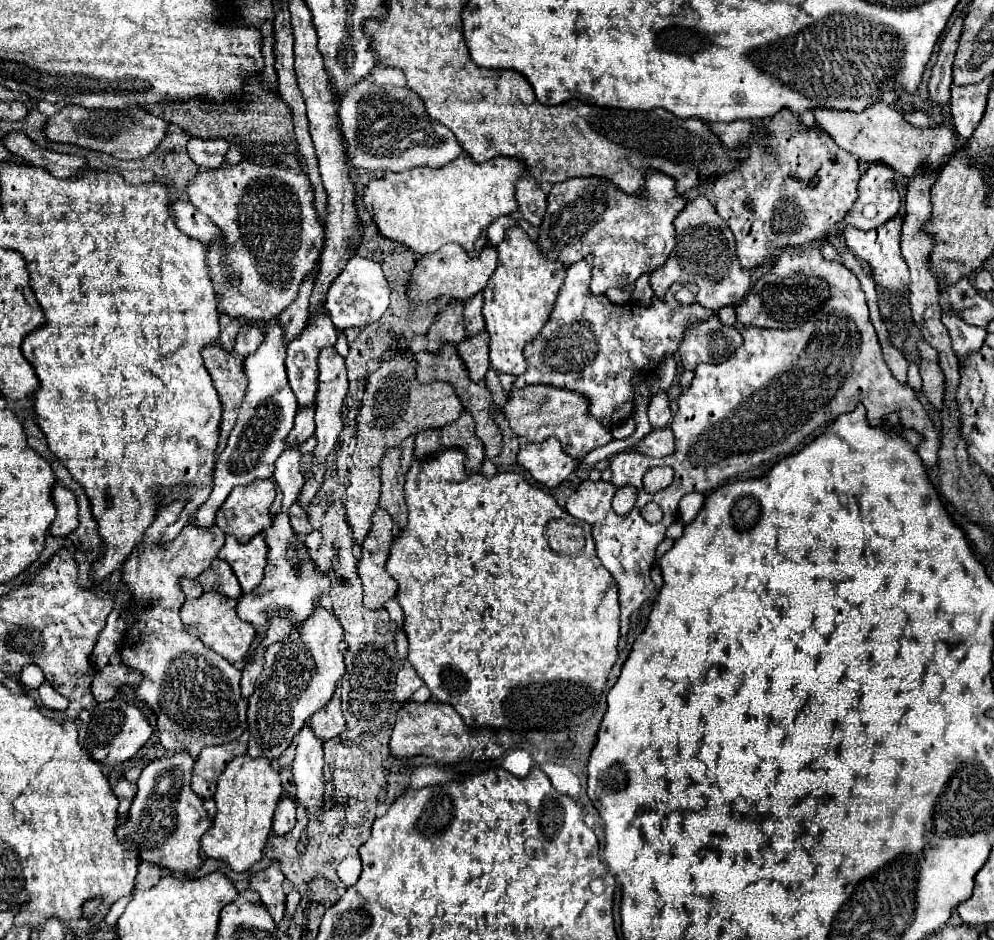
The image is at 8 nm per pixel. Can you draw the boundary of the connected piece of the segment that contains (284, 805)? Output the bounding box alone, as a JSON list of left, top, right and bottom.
[273,795,297,835]

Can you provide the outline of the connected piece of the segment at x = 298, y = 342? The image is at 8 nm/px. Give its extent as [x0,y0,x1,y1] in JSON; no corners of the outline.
[287,305,337,407]

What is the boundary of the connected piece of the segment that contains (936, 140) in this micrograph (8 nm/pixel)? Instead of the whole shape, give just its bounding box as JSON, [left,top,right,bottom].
[813,101,959,177]

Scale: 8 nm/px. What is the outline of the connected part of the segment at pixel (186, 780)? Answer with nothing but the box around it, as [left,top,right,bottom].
[117,749,211,873]

